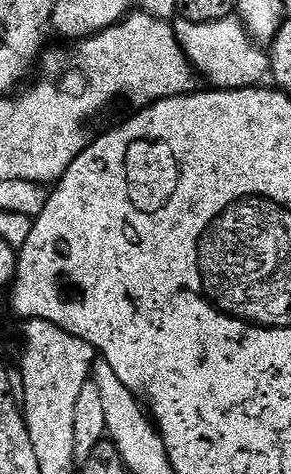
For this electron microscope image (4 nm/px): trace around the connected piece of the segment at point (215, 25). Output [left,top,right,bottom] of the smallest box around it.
[174,17,270,89]

